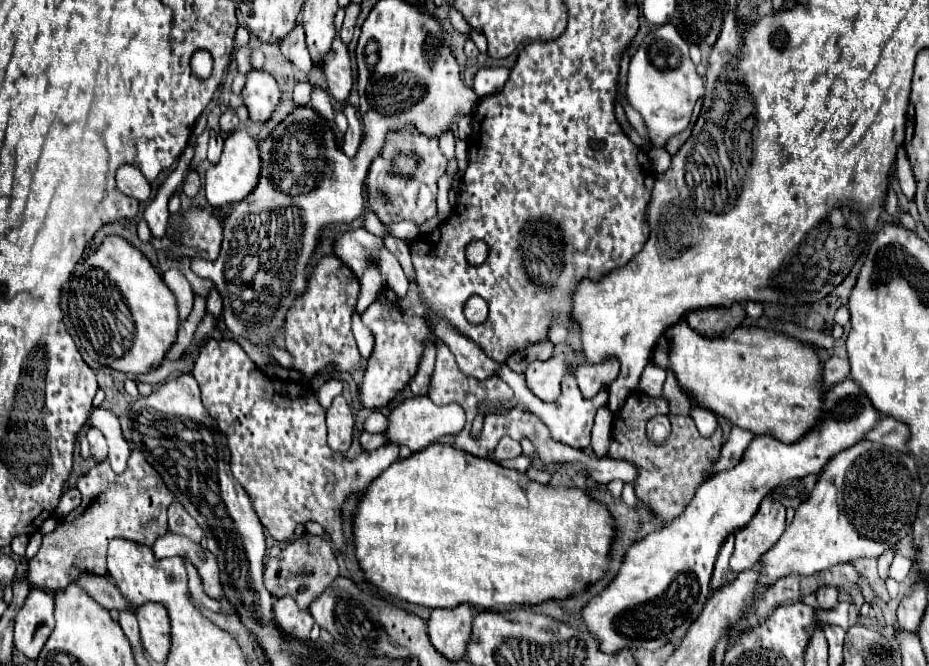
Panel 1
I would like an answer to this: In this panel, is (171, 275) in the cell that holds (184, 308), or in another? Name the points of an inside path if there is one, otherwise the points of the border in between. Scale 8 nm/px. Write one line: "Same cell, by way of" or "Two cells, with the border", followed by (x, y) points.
Same cell, by way of (182, 305)

